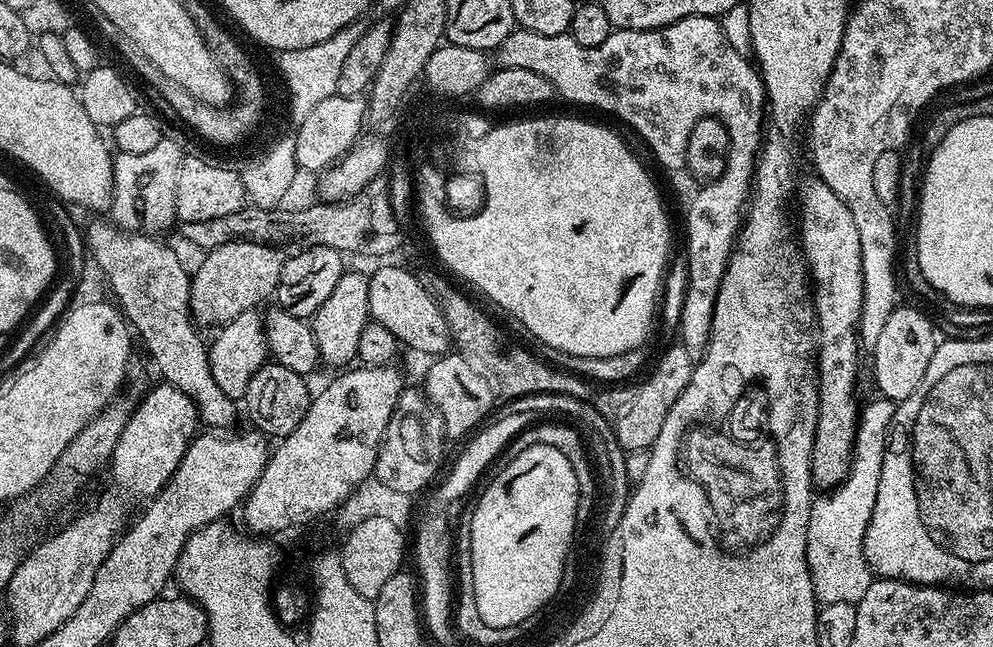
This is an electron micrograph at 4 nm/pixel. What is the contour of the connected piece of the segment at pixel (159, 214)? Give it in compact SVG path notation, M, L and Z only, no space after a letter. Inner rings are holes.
M161 138L158 146L146 150L143 154L119 153L112 161L114 170L114 182L112 183L112 203L110 205L111 223L125 232L138 232L141 234L164 234L171 224L177 223L176 207L174 198L176 197L176 187L178 186L178 166L182 149L168 138Z

